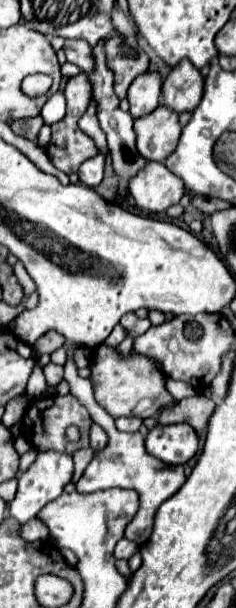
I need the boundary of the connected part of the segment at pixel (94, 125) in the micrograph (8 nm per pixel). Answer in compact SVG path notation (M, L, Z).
M92 100L90 108L86 110L86 114L80 118L80 128L96 142L96 148L100 150L100 154L108 154L108 144L106 144L106 136L100 130L98 118L96 118L96 102Z

